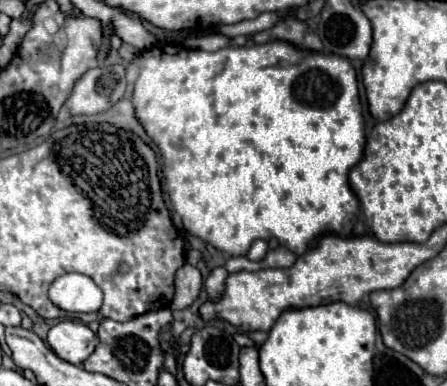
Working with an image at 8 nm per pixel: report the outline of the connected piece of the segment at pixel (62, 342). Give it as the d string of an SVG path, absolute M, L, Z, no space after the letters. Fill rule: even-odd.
M62 321L54 325L48 331L46 341L52 347L52 351L60 355L60 359L72 365L82 365L98 345L96 333L80 321Z

